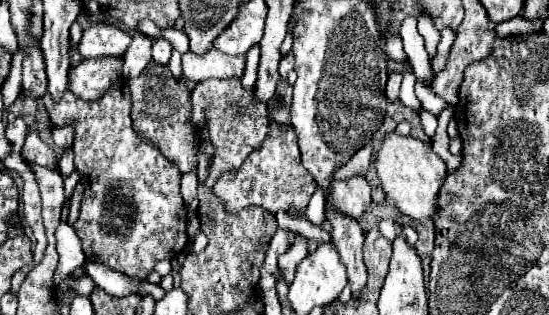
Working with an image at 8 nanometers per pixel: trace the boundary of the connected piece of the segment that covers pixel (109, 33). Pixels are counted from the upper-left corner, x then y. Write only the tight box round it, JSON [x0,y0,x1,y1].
[79,21,131,59]

